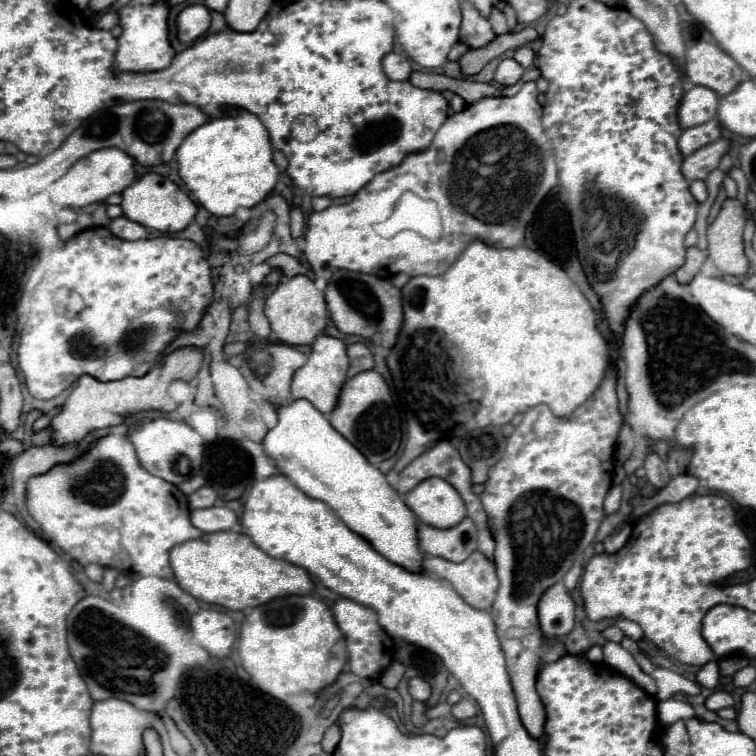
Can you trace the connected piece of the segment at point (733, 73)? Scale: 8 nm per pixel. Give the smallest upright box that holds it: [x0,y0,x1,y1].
[685,41,747,97]

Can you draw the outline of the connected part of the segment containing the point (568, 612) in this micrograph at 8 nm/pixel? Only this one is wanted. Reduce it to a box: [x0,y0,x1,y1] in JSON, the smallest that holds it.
[537,583,575,637]

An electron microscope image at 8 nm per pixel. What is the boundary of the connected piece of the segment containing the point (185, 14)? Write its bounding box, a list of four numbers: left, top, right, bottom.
[177,3,211,43]

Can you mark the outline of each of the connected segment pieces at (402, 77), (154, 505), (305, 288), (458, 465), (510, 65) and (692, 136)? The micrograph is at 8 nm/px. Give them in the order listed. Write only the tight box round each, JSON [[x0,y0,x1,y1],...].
[[383,53,413,81],[27,435,203,579],[265,275,327,345],[397,441,495,561],[495,57,523,85],[679,119,721,155]]

